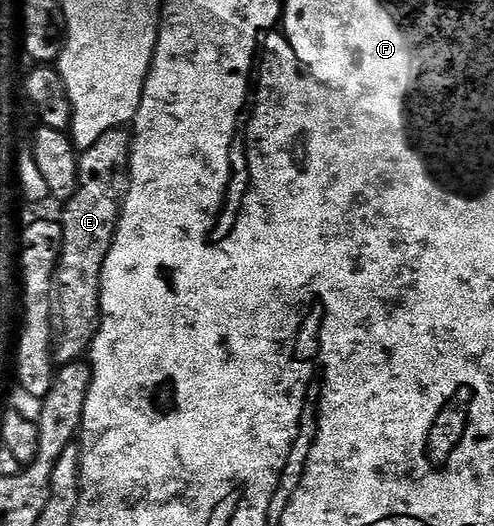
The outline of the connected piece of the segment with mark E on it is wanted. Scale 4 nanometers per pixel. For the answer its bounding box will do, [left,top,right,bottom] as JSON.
[55,129,131,366]

